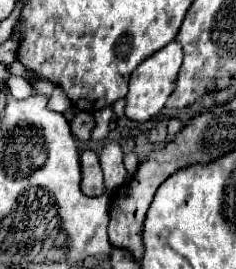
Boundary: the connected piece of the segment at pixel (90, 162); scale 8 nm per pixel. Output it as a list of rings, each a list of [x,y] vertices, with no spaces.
[[[83,152],[79,164],[81,164],[81,190],[87,196],[101,196],[101,194],[105,194],[99,156],[95,152]]]

